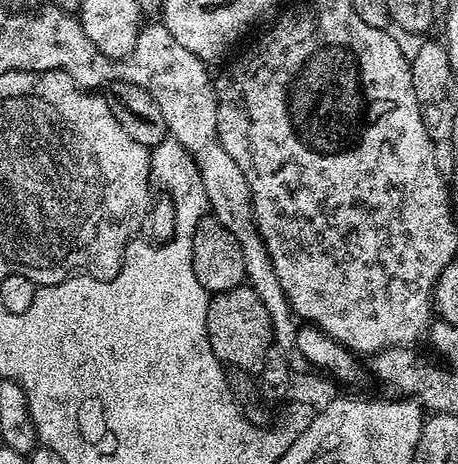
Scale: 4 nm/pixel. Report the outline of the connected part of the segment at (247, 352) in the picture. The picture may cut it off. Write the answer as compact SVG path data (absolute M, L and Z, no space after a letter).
M248 286L216 293L210 299L207 310L207 338L222 365L259 374L263 370L267 352L274 343L271 318L267 314L267 306L259 302L259 294Z

